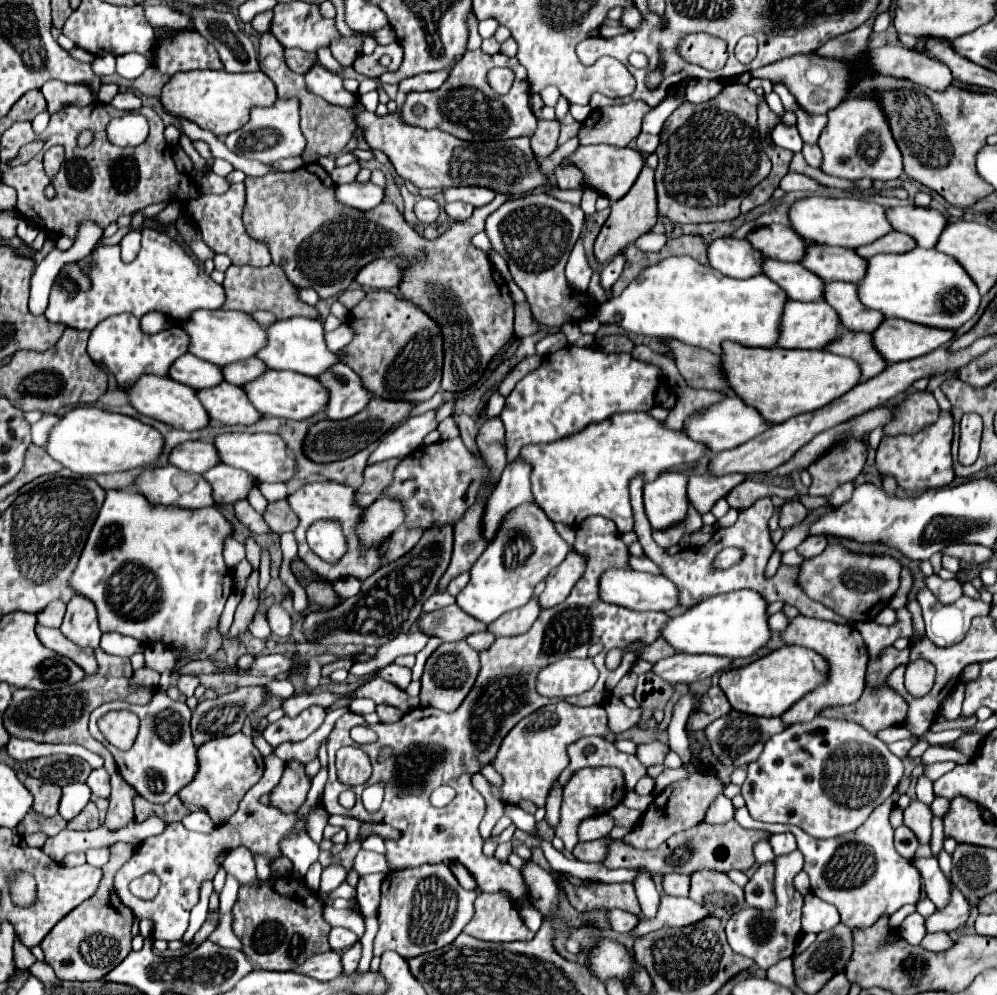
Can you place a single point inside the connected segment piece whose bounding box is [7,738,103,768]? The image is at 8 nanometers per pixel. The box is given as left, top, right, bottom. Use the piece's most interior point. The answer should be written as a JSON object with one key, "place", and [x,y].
{"place":[20,750]}

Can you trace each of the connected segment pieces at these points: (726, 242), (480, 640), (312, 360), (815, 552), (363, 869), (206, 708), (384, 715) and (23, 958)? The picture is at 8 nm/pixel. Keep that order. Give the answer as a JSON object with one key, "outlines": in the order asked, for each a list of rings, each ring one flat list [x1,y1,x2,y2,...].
{"outlines":[[[731,236,715,238,707,246,709,266,719,270,731,278,749,278,759,274,759,264,763,264,763,256,757,254,745,240,737,240]],[[475,632,475,634,471,634,471,636,467,636,465,638,465,642,471,646,471,648,475,648,475,650,483,650,483,648,487,648,487,646,491,646,491,642,495,640,495,636,491,636,489,632]],[[287,318,287,320,275,320,267,328,267,344,255,354,259,360,267,364,267,368,273,370,291,370,305,376,317,378,319,372,325,372,331,362,339,362,337,354,329,352,323,338,325,330,319,320,311,318]],[[809,536,809,538,805,538,805,540,797,546,797,552,799,552,805,560,809,560,809,558,819,556,819,554,825,550,825,546,827,546,827,538,825,538,825,536]],[[359,850,353,868,355,868,361,876,363,876,363,874,369,874,369,872,383,872,383,874,389,874,389,872,391,872,387,858,385,858,383,854,369,852,369,850]],[[241,686,229,694,223,694,219,698,213,700,201,700,193,712,191,718,191,734,193,734,193,742,195,744,203,744,207,740,219,738,219,736,227,736,227,734,235,734,241,730,245,718,259,710,265,702,267,702,267,686]],[[379,704,377,714,379,714,381,722,395,722,395,720,401,720,401,716,403,716,403,712,399,708,387,706,387,704]],[[15,936,15,944,13,944,13,960,17,968,29,968,31,964,35,964,35,956,29,952,29,948,25,944,21,944,19,936]]]}

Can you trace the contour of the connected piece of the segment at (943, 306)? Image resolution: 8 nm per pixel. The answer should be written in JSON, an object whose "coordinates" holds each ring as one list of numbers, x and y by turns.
{"coordinates":[[913,248,907,254,877,254,867,260,865,276,857,282,857,296,863,306,889,318,957,330,971,320,979,308,981,296,969,274,955,258,937,250]]}

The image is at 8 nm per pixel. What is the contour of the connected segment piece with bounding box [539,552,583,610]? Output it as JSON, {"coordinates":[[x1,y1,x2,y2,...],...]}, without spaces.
{"coordinates":[[569,552,567,558,547,576,547,588,539,596,539,606,547,610,553,608,555,604,561,604,569,596,571,588,575,586,581,574,583,574,583,556]]}

